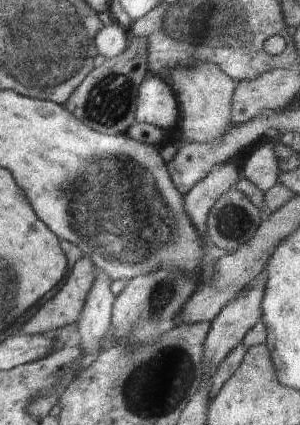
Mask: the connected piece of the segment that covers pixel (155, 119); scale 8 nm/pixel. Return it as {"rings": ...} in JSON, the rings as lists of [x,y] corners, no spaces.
{"rings":[[[146,74],[137,91],[135,120],[169,131],[178,119],[179,102],[162,75]]]}

